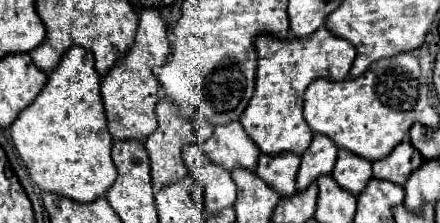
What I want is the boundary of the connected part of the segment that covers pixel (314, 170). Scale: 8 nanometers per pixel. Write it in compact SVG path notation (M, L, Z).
M315 134L313 142L301 158L297 172L297 192L305 192L311 182L321 176L329 176L337 162L338 147L324 134Z

